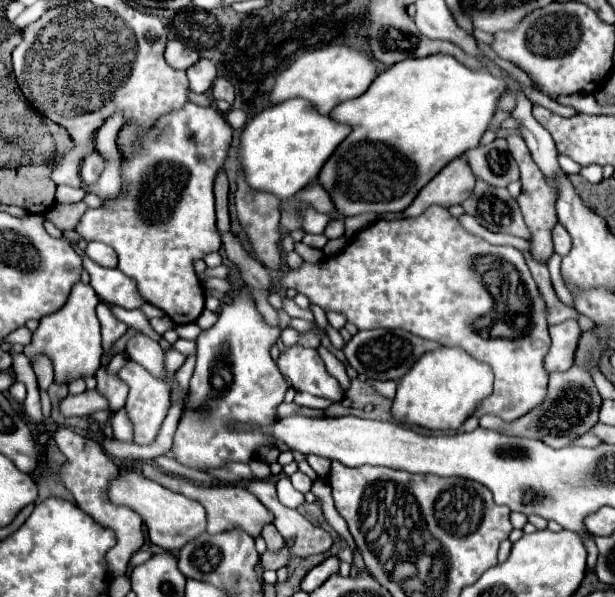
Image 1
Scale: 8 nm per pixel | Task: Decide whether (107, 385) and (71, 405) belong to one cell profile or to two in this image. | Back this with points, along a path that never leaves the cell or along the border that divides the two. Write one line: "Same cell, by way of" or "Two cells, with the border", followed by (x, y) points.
Two cells, with the border (95, 389), (108, 401), (109, 410)

